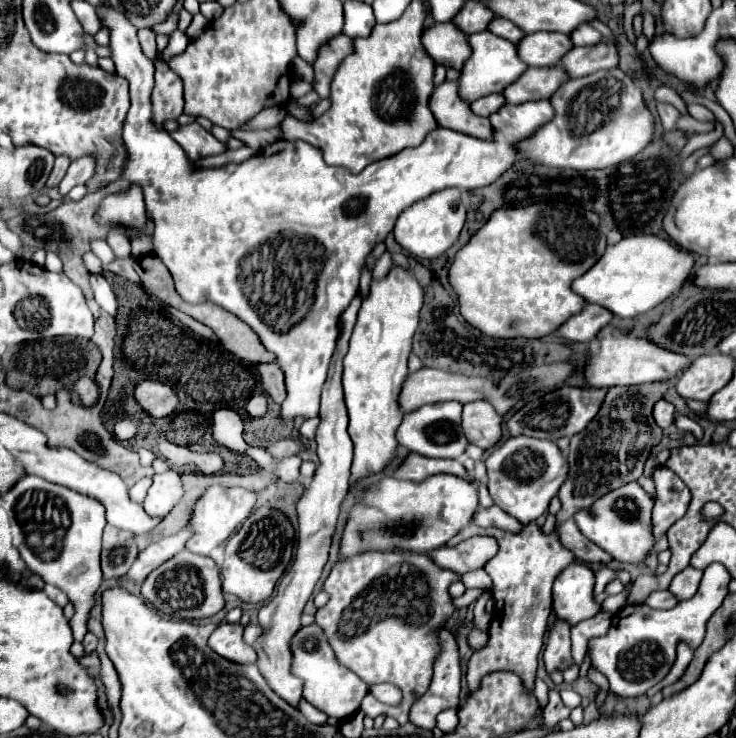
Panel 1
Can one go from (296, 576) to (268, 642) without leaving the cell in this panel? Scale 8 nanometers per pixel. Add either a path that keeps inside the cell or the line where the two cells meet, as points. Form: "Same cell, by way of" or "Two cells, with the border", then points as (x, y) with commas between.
Same cell, by way of (271, 635)

